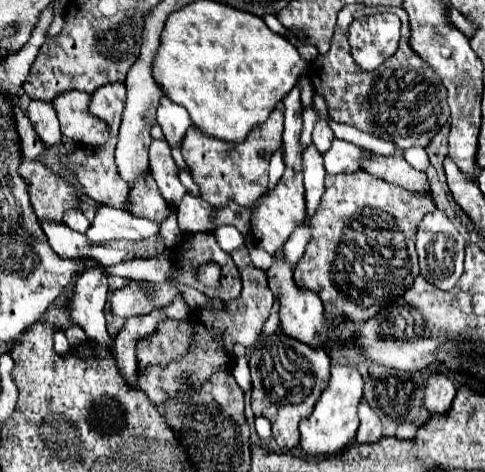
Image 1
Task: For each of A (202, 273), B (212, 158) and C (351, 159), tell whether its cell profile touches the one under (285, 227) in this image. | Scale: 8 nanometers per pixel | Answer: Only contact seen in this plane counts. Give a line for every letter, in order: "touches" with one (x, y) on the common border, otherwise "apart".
A: apart
B: touches (259, 198)
C: apart

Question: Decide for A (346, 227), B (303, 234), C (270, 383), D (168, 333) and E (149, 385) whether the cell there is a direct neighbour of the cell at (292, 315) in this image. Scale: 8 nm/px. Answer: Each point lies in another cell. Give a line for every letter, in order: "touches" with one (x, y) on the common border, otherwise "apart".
A: touches (309, 290)
B: touches (286, 260)
C: touches (301, 340)
D: apart
E: touches (269, 284)

